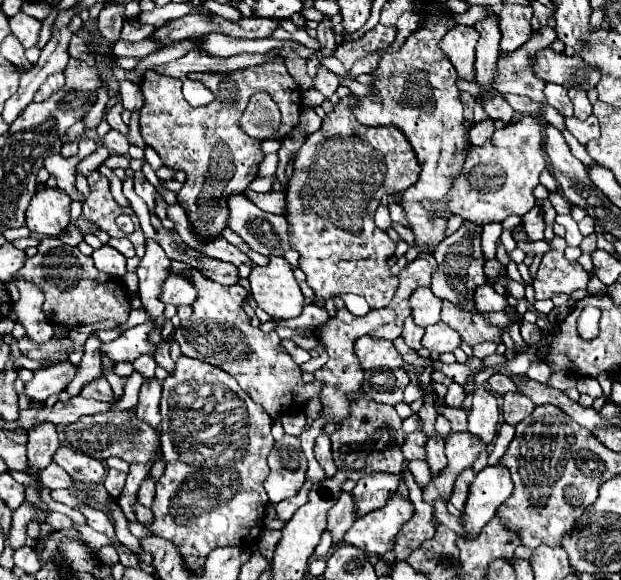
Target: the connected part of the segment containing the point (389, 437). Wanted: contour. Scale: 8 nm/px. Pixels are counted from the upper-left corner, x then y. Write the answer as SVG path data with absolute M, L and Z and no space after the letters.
M366 394L350 400L350 416L344 418L340 430L332 434L334 462L338 470L346 472L346 476L354 482L376 472L398 474L404 464L402 444L404 444L402 418L396 414L394 406L378 404Z

